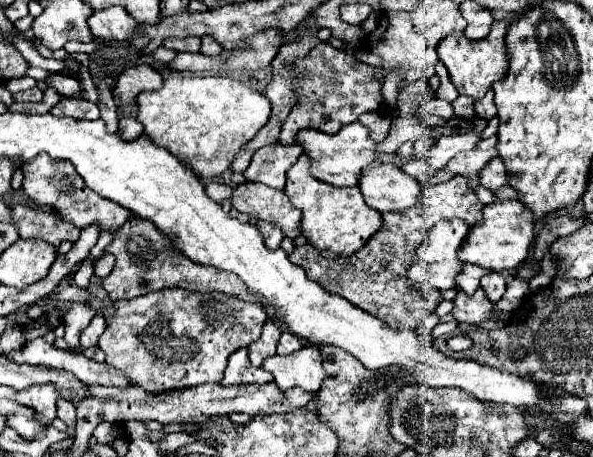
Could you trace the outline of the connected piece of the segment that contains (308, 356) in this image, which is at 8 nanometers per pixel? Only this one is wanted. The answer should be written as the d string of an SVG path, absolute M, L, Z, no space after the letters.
M306 345L290 355L274 355L266 359L262 367L274 375L274 383L282 391L292 387L302 387L304 391L320 391L326 377L320 351L314 345Z

